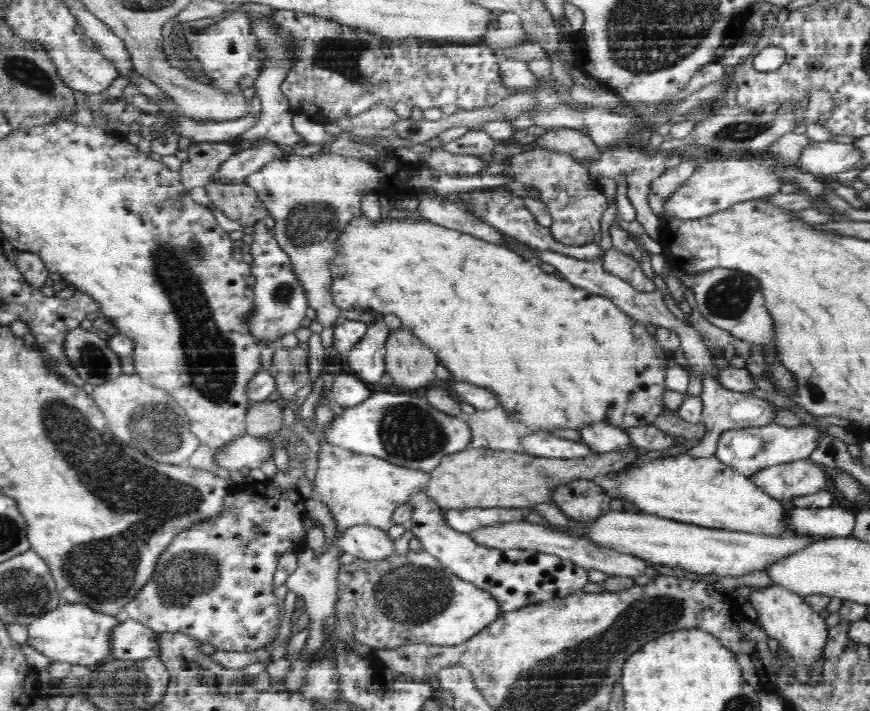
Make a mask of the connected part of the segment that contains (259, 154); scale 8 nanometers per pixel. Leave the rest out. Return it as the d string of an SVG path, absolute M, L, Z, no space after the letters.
M276 143L256 144L230 157L219 168L218 177L222 183L243 184L245 179L263 166L284 158L282 146Z

